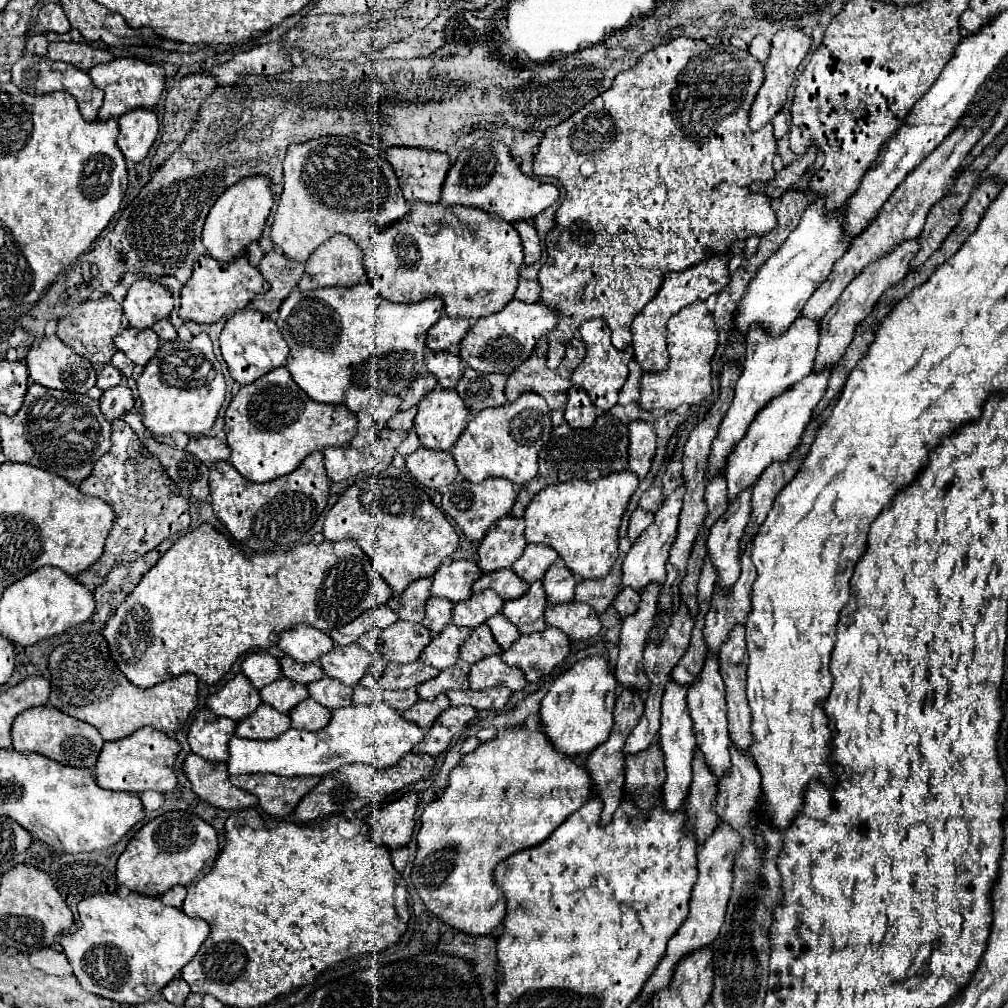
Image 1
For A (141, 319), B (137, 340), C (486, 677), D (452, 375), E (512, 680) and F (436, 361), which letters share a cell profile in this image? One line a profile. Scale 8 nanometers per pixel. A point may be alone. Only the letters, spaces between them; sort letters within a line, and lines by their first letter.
A
B
C E
D F

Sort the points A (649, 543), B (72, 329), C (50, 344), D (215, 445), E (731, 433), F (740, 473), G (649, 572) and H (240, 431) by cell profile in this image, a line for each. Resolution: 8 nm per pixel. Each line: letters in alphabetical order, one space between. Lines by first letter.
A G
B
C
D
E
F
H

